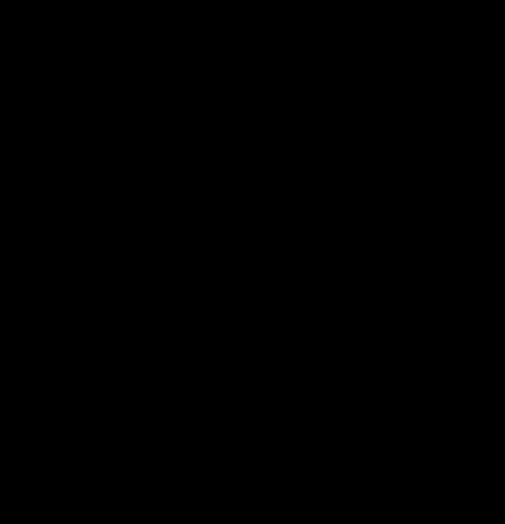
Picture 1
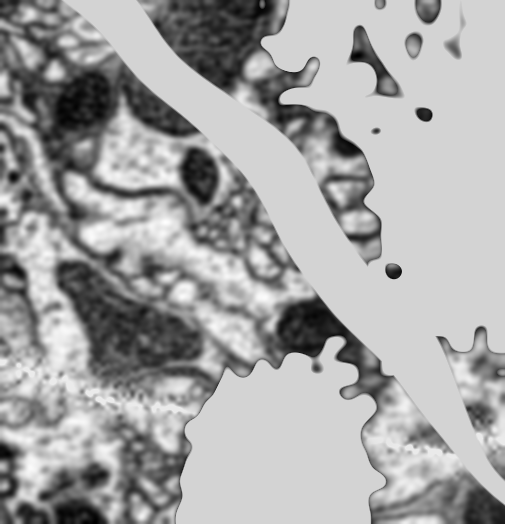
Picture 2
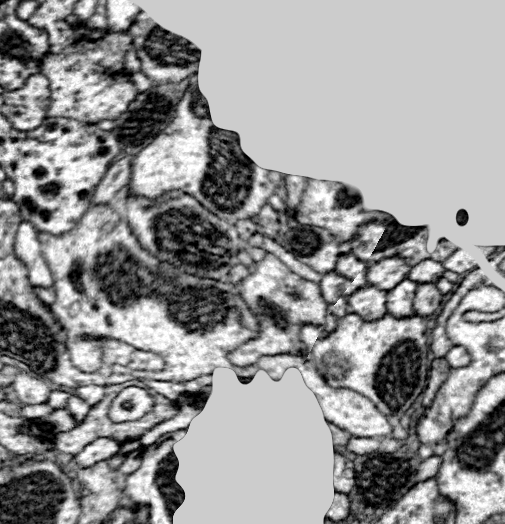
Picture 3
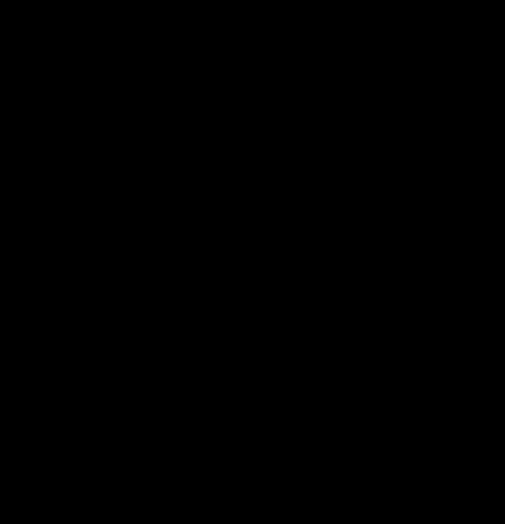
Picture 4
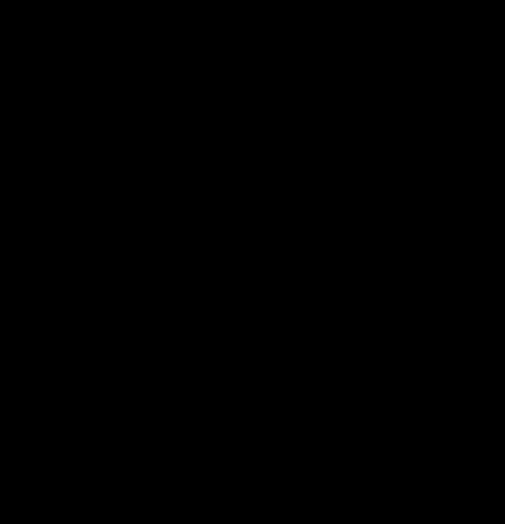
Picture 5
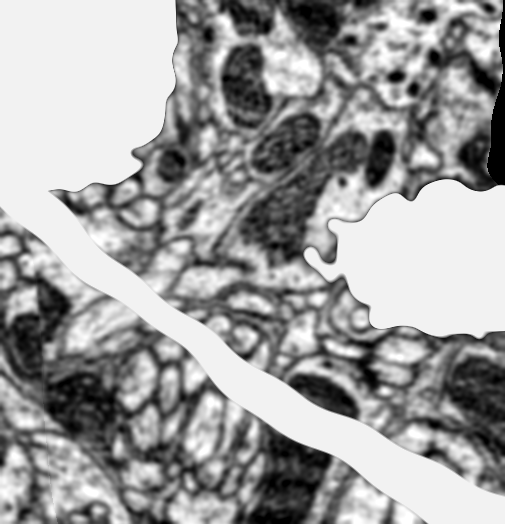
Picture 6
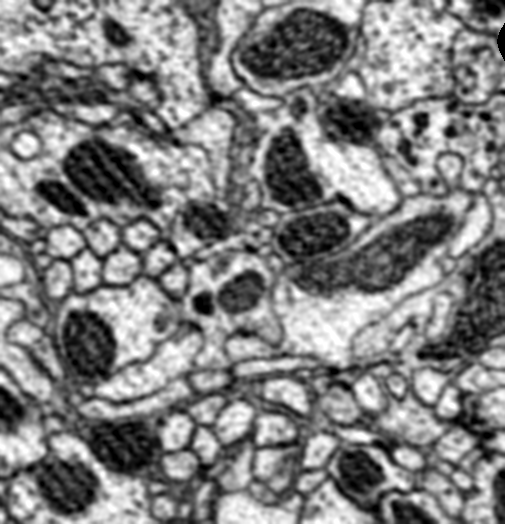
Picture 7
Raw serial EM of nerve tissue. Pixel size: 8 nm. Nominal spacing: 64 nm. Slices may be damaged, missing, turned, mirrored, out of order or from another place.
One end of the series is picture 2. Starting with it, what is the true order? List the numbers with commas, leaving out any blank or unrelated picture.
2, 6, 3, 7

